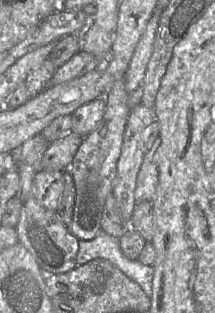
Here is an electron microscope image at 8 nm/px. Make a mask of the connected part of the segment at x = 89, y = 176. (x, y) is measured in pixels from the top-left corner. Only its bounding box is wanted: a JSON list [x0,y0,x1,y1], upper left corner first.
[69,80,129,240]

